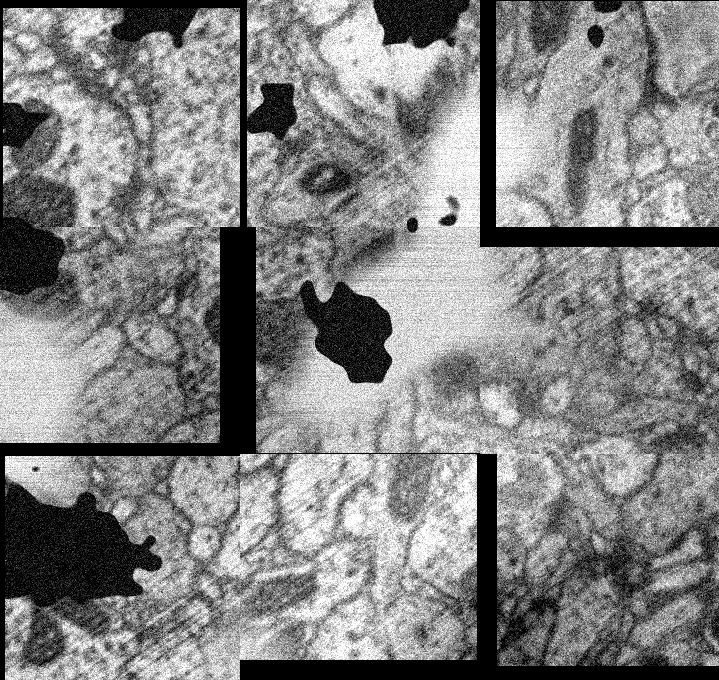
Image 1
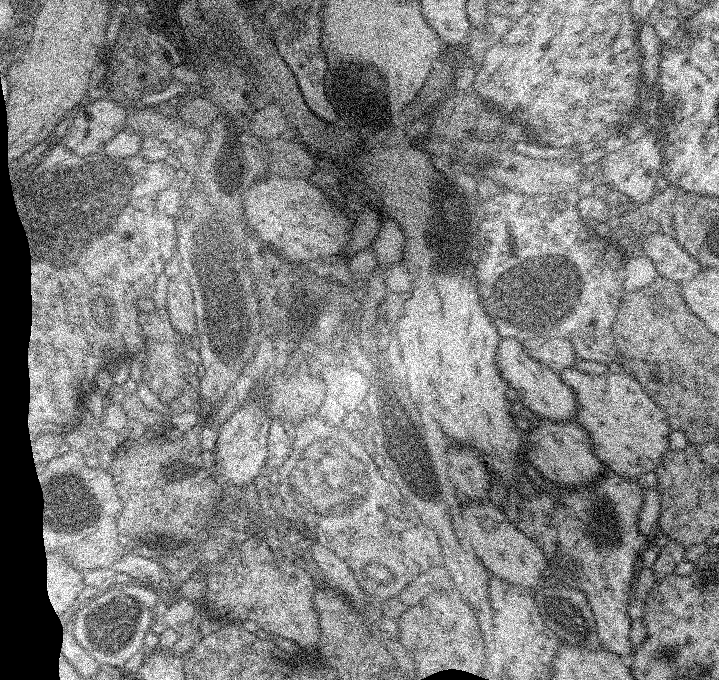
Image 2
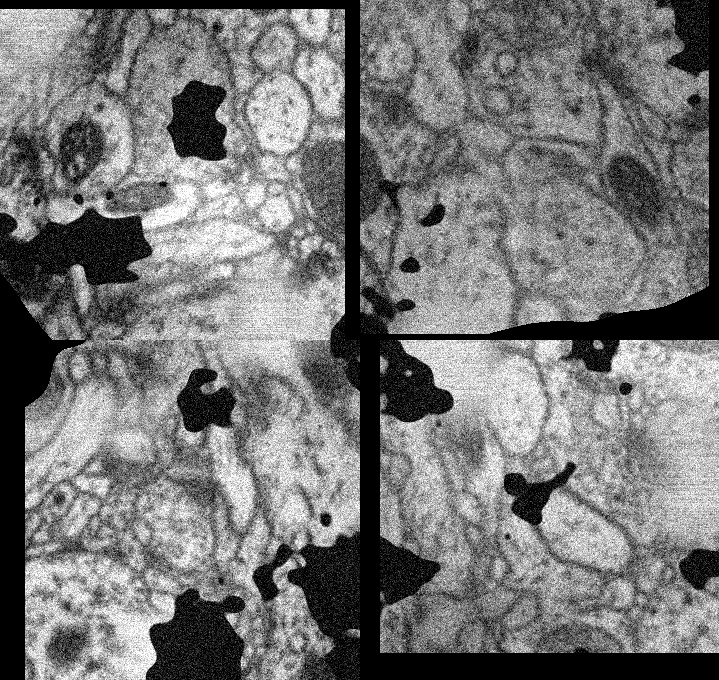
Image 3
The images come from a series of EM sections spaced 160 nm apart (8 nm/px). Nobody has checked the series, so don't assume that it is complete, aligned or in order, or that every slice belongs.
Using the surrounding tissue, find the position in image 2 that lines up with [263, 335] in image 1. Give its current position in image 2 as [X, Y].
[560, 289]

